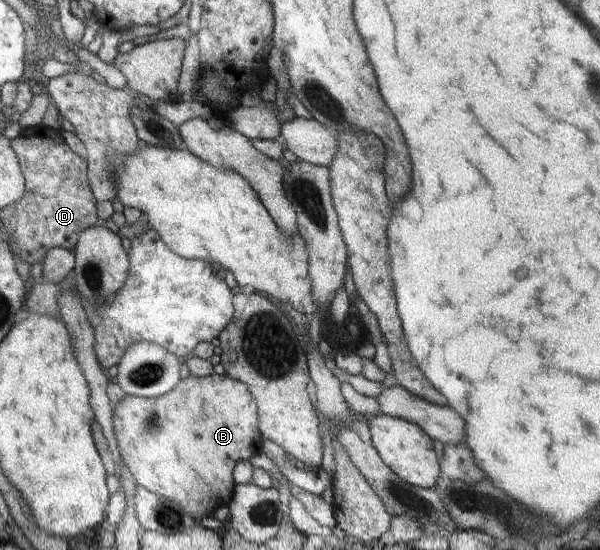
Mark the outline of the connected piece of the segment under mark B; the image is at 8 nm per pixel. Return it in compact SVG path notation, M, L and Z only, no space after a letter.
M216 373L210 374L209 376L189 375L181 379L169 392L155 398L124 395L123 398L113 404L112 407L112 425L114 437L117 441L118 452L120 457L124 460L126 467L129 469L131 476L135 479L136 484L149 492L177 503L187 514L199 519L212 516L216 508L228 503L232 495L232 488L235 485L232 479L232 470L235 463L249 460L252 456L261 453L262 437L258 429L257 417L257 407L255 406L255 402L253 402L253 398L249 396L247 387L242 382L229 378L226 374L217 375Z

